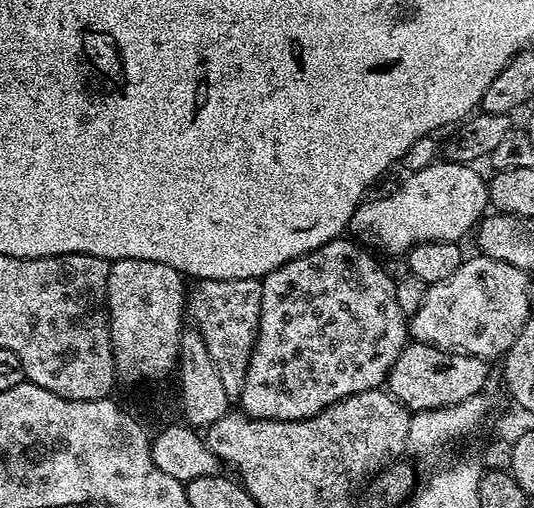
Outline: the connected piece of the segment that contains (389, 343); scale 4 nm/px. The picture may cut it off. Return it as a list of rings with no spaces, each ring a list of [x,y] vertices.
[[[337,239],[318,247],[313,253],[302,255],[298,259],[290,259],[290,263],[282,263],[274,271],[270,271],[260,281],[262,287],[262,303],[260,304],[260,322],[256,328],[256,342],[250,355],[250,363],[246,367],[246,379],[238,398],[239,408],[249,417],[258,419],[274,419],[275,421],[301,421],[307,417],[318,415],[326,407],[339,401],[345,401],[350,395],[358,395],[362,391],[381,388],[387,382],[388,372],[394,367],[400,352],[410,340],[410,325],[402,307],[396,302],[396,281],[374,258],[363,244],[355,240]]]

